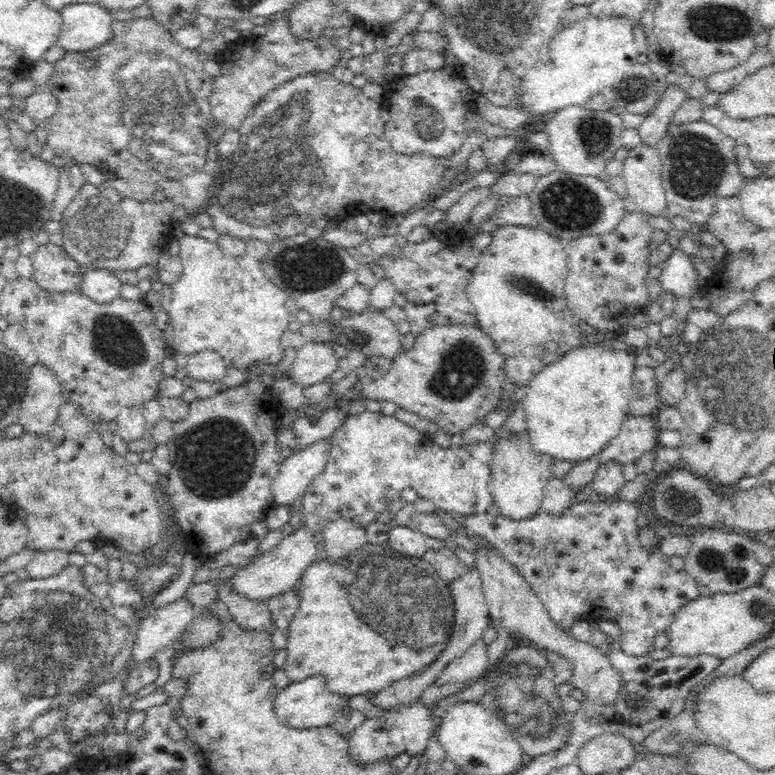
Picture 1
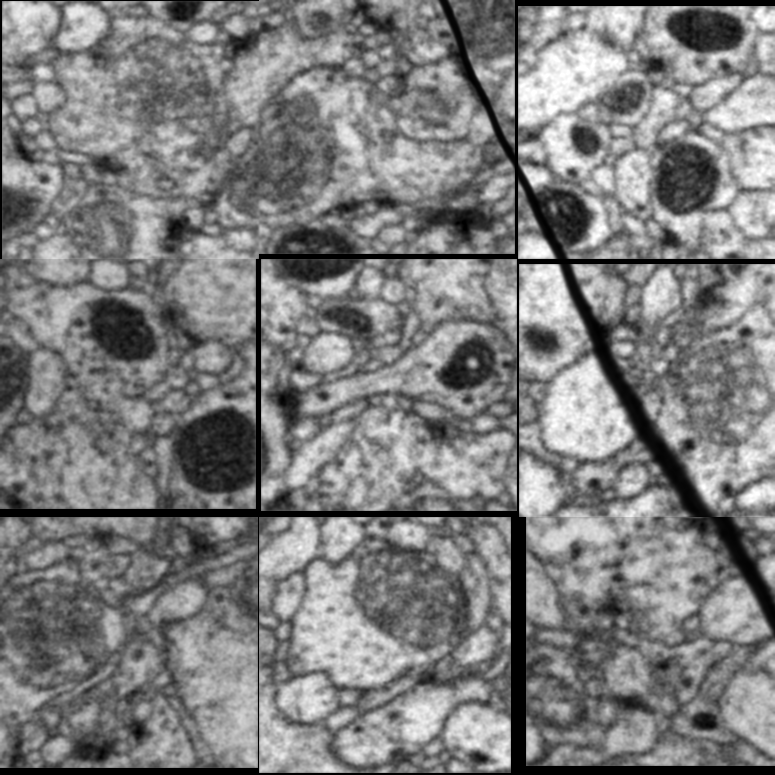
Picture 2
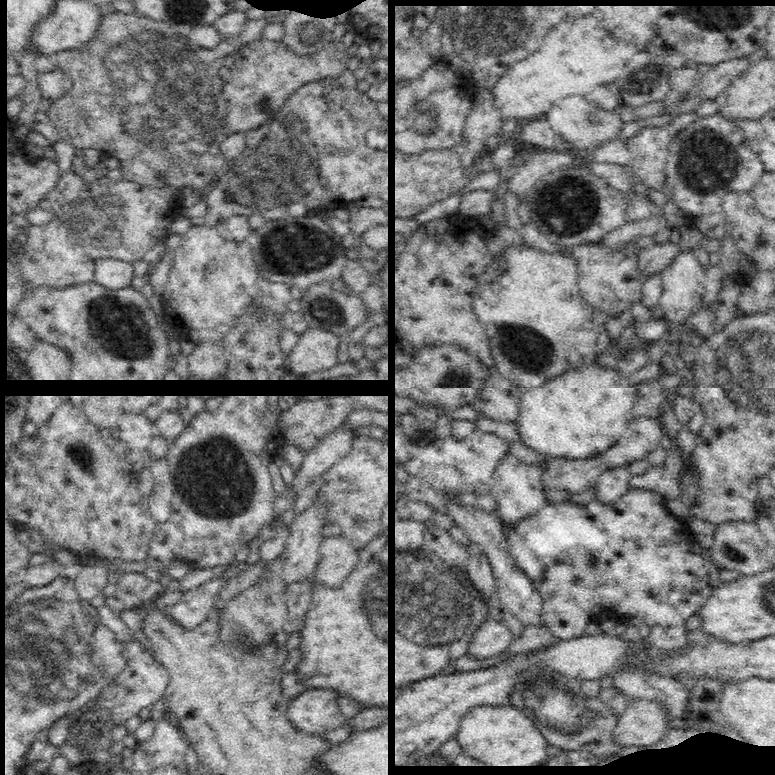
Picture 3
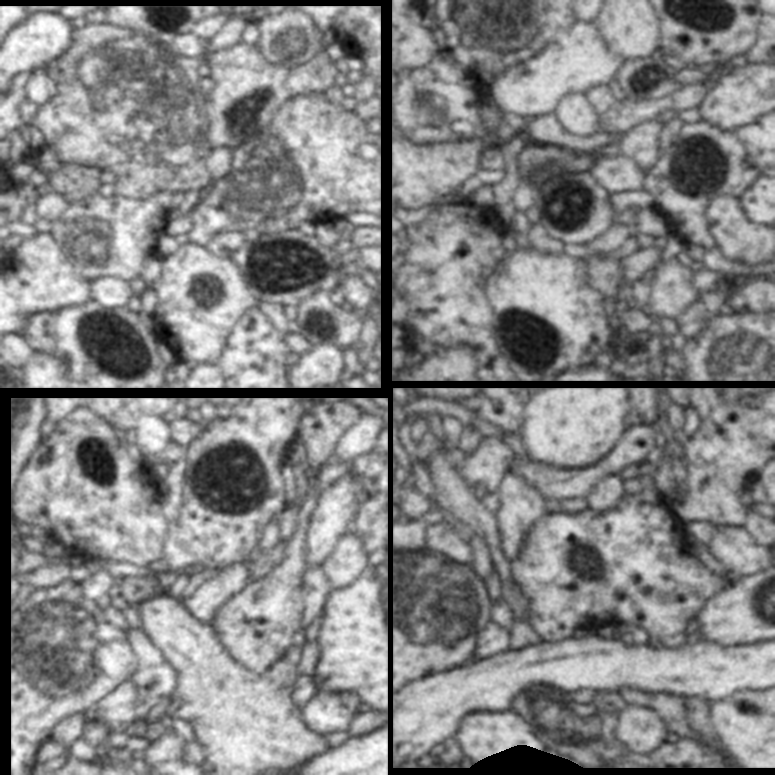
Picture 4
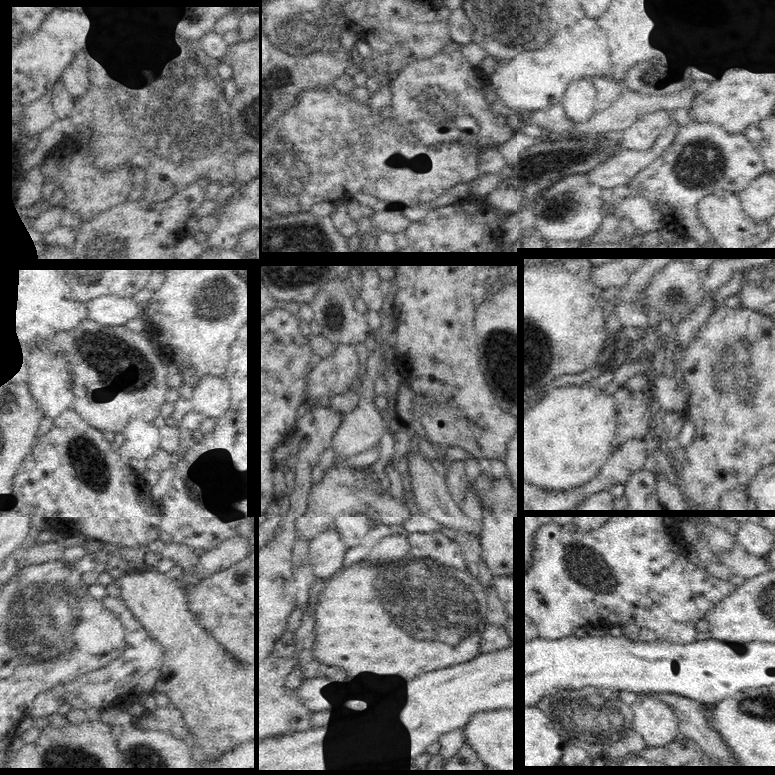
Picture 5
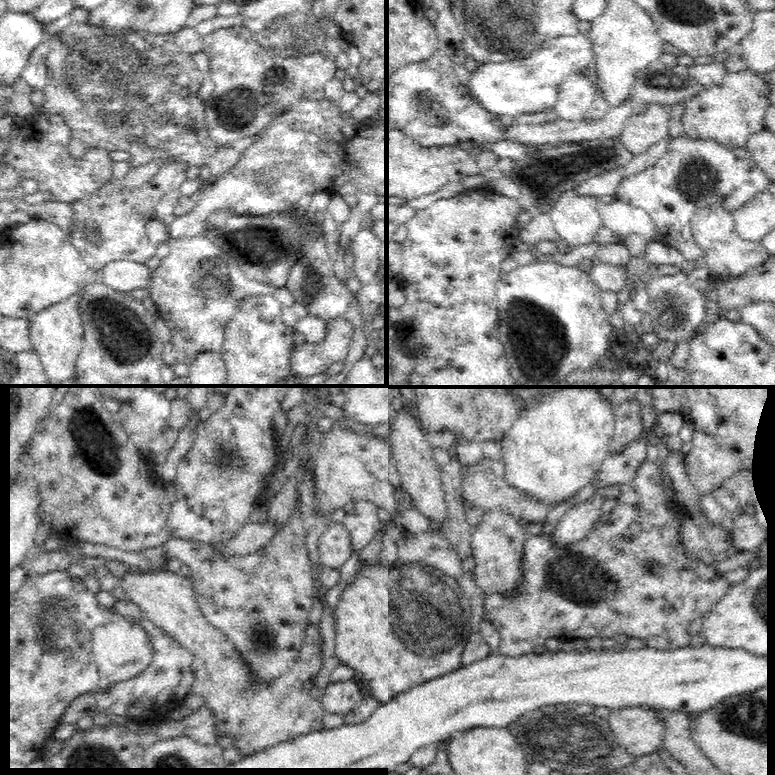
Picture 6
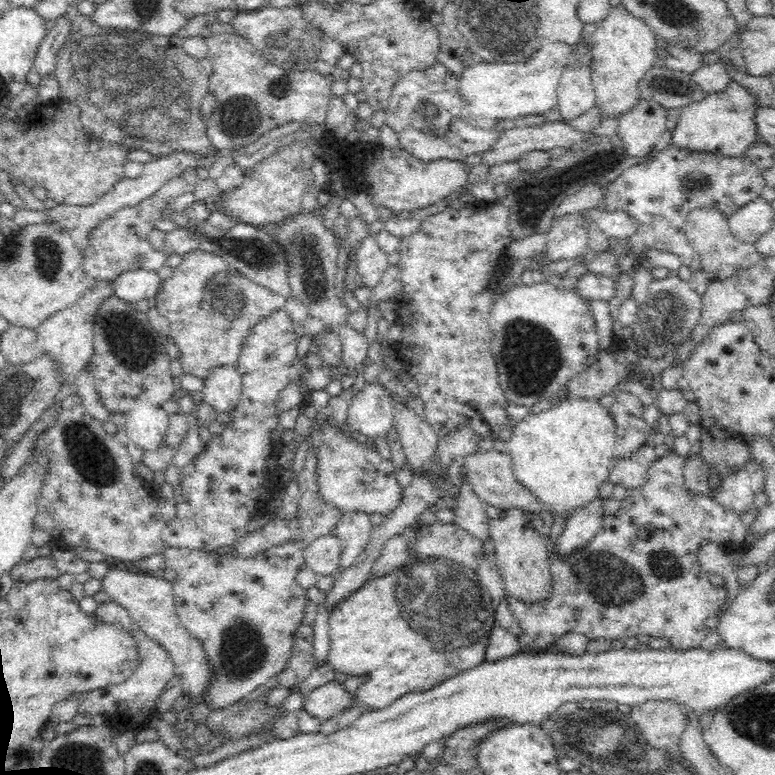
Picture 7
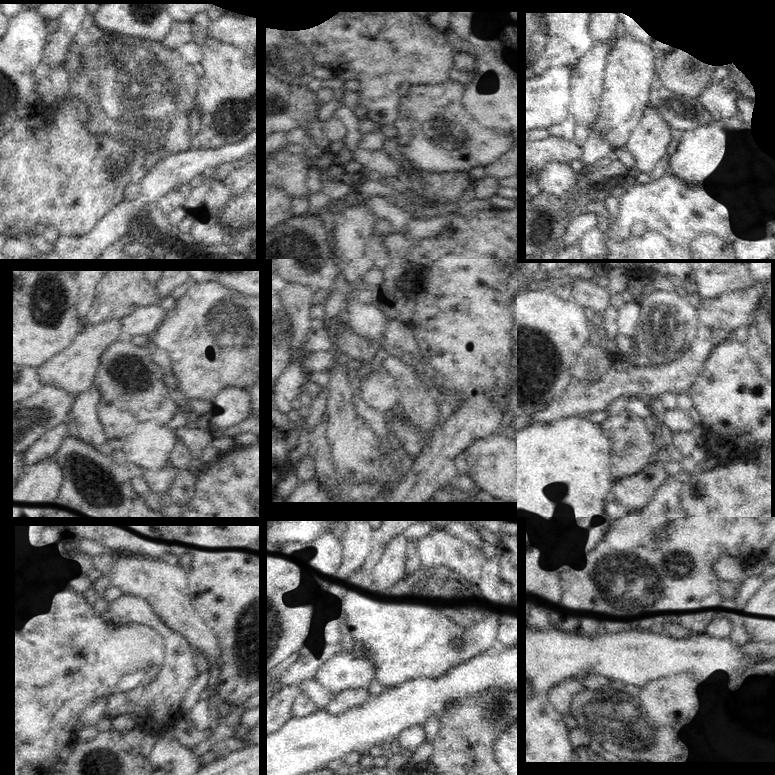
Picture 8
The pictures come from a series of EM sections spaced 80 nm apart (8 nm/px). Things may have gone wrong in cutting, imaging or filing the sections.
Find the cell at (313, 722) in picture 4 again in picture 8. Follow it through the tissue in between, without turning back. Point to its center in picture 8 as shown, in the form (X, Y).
(344, 671)

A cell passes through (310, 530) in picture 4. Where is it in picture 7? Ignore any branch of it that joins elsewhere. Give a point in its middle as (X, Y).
(353, 478)

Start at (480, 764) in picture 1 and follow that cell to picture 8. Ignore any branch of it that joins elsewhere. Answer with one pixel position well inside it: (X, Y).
(534, 734)

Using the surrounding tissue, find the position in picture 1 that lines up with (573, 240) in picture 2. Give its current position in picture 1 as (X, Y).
(585, 228)

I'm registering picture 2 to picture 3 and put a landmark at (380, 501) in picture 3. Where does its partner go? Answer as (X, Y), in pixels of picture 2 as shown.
(395, 478)

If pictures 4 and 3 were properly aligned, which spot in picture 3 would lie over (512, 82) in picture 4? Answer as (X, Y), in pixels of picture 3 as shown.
(504, 84)

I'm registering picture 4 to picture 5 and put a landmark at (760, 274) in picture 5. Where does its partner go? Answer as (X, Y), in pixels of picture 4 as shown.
(755, 281)

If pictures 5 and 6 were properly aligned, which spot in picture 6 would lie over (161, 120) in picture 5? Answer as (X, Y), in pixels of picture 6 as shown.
(131, 115)

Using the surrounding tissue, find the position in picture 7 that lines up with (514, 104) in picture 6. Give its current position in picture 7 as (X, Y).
(514, 109)

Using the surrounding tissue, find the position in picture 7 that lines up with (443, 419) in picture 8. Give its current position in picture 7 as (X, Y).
(435, 438)

